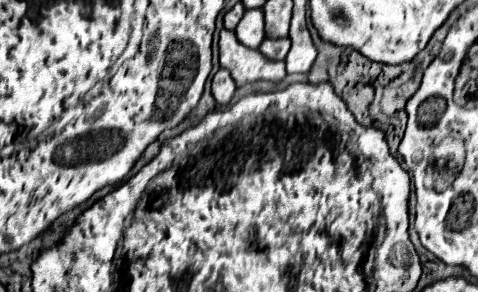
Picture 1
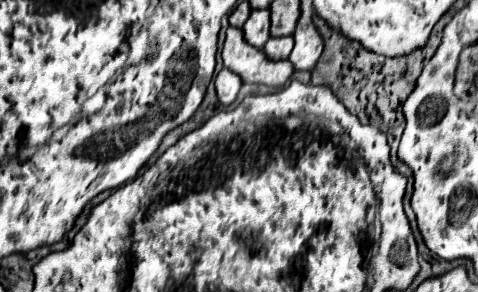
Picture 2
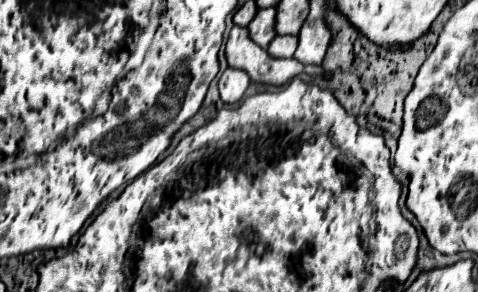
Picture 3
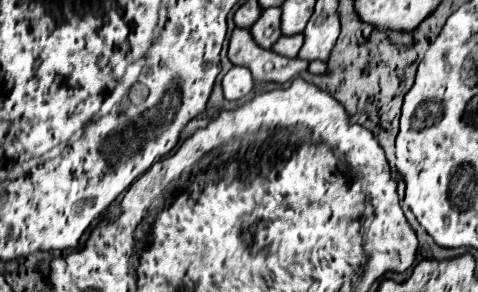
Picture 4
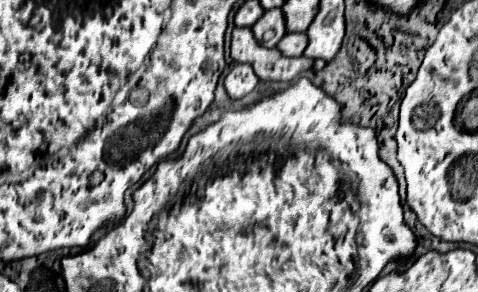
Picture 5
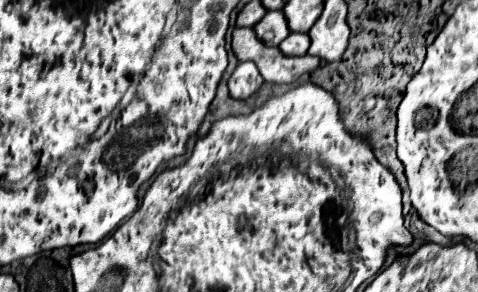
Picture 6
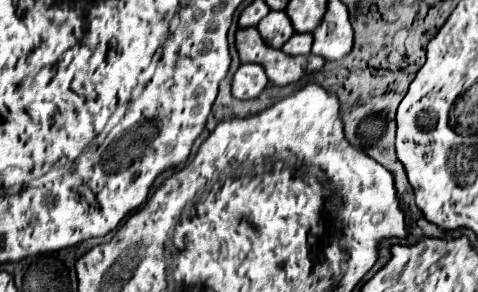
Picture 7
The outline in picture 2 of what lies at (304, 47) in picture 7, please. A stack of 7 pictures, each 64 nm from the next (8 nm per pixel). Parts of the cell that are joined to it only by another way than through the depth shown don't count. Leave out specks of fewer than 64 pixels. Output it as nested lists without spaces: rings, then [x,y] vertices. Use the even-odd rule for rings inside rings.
[[[282,36],[282,38],[270,38],[264,46],[264,52],[272,60],[284,60],[290,56],[294,48],[294,38],[292,36]]]

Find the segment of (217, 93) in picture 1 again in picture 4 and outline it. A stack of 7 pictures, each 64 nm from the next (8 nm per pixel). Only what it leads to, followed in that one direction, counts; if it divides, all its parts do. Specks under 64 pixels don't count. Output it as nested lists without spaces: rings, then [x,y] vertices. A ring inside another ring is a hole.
[[[232,66],[232,70],[222,78],[224,98],[226,100],[240,100],[254,88],[252,72],[244,66]]]

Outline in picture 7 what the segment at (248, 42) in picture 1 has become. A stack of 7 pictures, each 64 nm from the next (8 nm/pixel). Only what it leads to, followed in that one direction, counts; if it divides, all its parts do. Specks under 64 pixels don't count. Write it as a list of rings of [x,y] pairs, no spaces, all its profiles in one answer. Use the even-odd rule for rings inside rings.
[[[274,10],[256,28],[258,28],[262,40],[266,44],[270,44],[272,48],[282,48],[294,34],[292,22],[286,16],[286,12],[274,12]]]

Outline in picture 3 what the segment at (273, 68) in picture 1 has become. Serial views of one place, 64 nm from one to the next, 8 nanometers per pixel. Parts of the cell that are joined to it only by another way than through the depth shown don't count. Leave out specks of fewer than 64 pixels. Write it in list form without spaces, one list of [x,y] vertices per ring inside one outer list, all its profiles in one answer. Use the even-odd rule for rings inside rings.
[[[234,26],[226,42],[226,60],[232,68],[246,70],[252,82],[282,86],[304,72],[296,58],[274,58],[250,40],[248,28]]]

